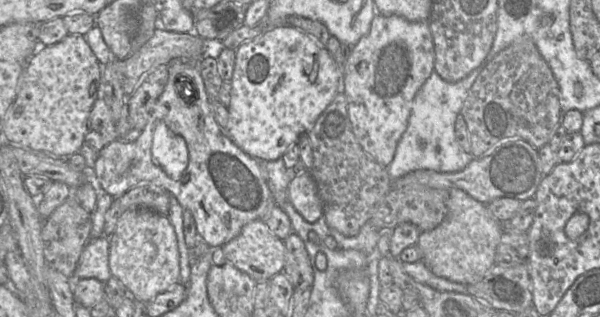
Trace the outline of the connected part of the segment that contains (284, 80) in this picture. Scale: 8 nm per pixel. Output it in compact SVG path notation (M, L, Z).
M291 25L278 26L272 30L267 31L263 35L254 38L253 40L242 43L236 49L235 67L230 82L232 85L231 101L227 107L229 112L229 119L225 131L242 151L257 161L275 161L279 158L282 158L291 144L298 142L302 135L307 135L307 133L314 127L317 119L333 101L336 94L338 92L342 92L342 79L338 73L336 63L328 52L327 48L318 44L307 33Z

